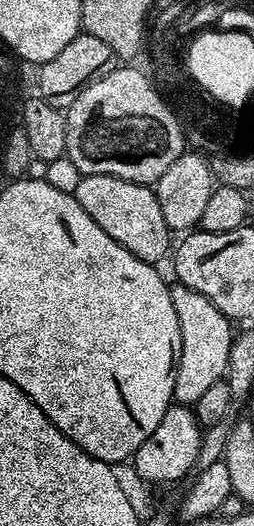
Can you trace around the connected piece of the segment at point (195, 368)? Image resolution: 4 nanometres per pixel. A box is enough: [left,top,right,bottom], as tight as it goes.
[171,283,234,406]

